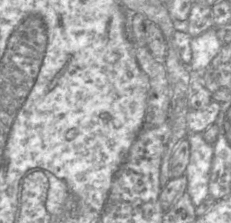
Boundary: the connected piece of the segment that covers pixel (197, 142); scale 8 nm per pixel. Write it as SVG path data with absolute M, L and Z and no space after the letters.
M189 133L190 159L185 171L188 181L186 192L195 207L209 197L209 179L214 156L214 145L207 143L202 133Z

